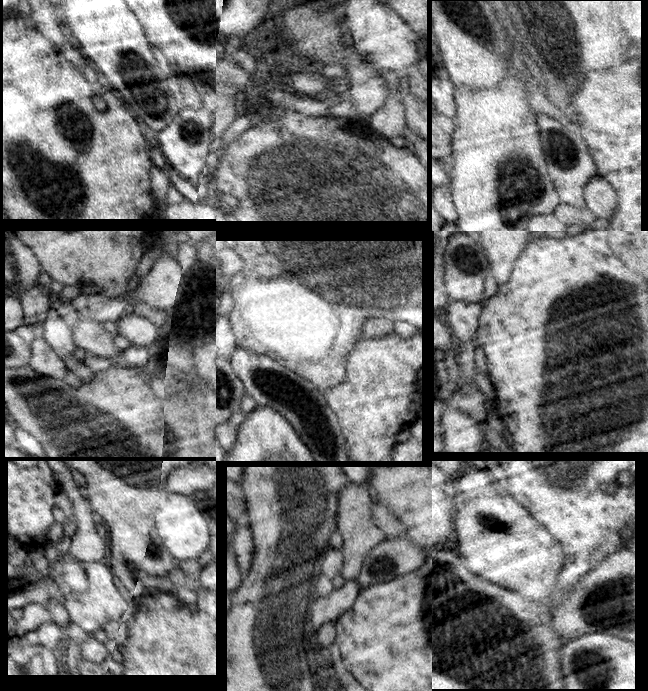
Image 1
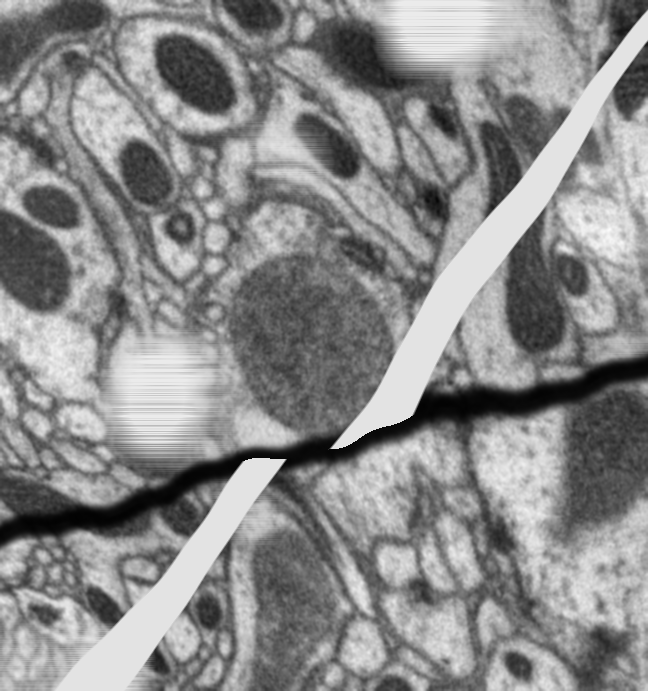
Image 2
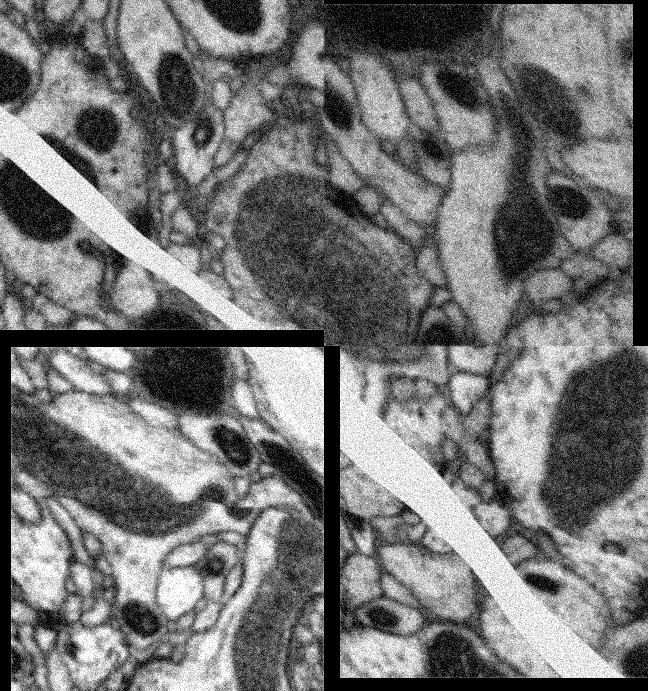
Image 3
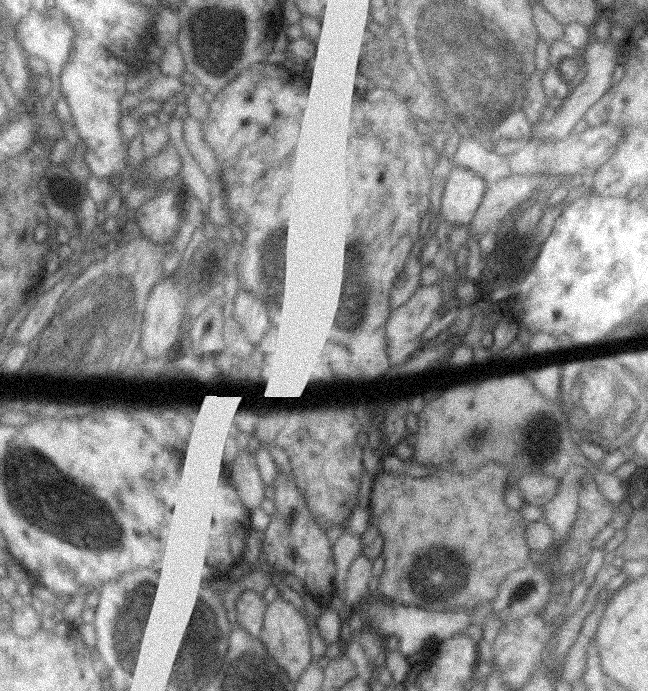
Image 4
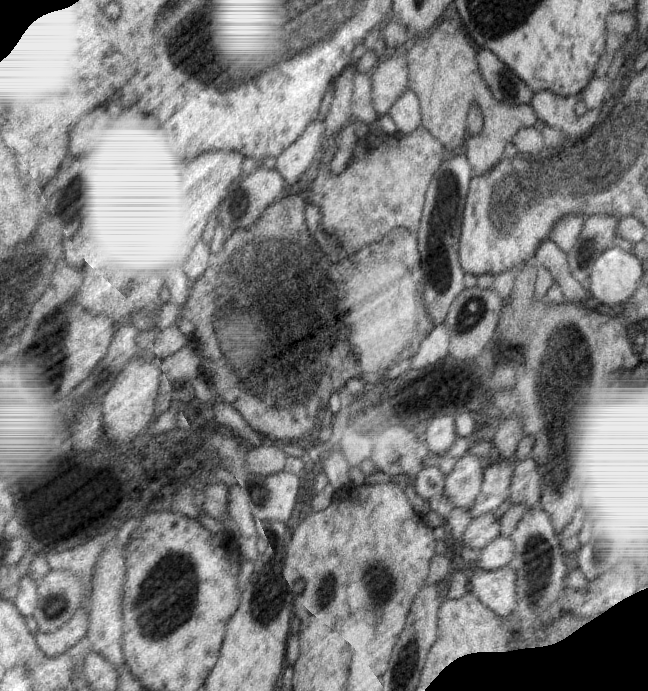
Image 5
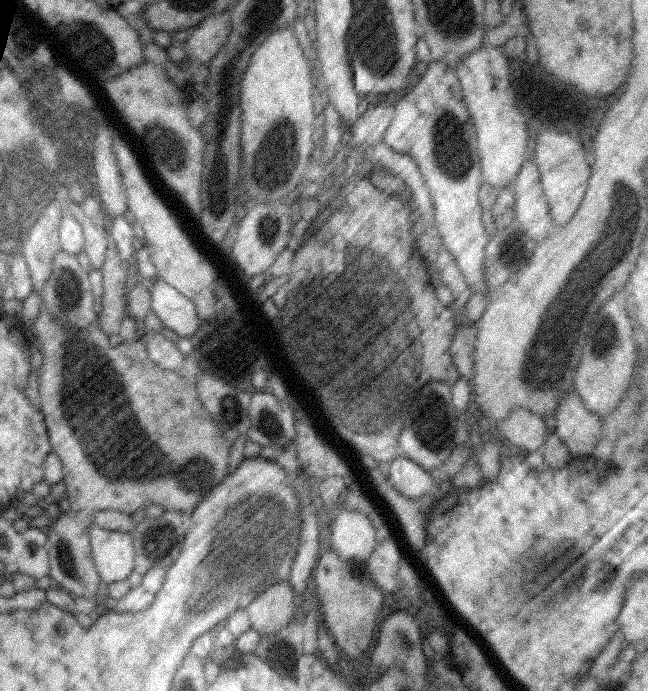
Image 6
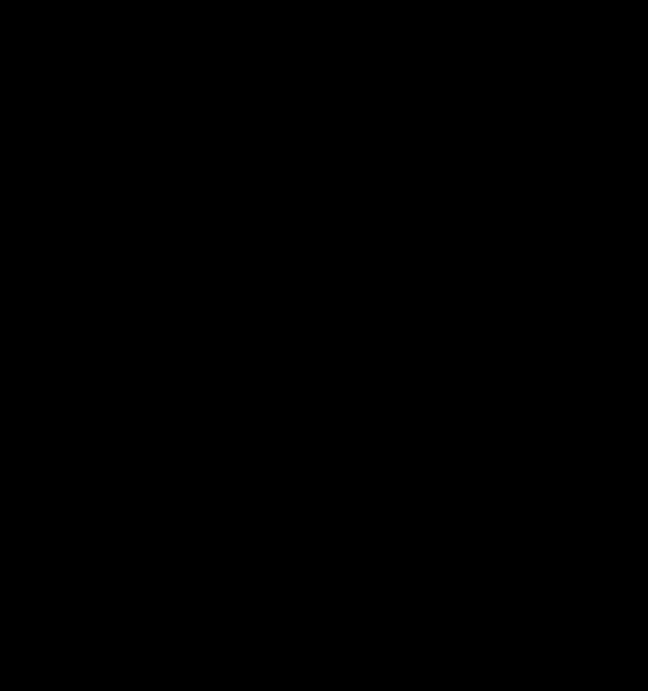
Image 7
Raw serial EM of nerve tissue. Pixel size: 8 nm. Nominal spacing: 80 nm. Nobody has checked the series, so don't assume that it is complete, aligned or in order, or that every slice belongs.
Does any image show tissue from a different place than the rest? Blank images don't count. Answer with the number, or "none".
4

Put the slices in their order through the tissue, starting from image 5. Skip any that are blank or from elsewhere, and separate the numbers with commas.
5, 1, 3, 2, 6

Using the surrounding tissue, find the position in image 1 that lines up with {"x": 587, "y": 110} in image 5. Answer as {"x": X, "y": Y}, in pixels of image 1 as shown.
{"x": 318, "y": 638}

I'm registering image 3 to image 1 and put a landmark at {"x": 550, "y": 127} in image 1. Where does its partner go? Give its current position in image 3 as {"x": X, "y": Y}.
{"x": 559, "y": 186}

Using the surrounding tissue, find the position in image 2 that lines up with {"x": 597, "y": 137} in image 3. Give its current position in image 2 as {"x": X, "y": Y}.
{"x": 595, "y": 192}

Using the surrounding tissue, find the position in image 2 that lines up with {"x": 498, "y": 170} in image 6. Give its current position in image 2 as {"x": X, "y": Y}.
{"x": 380, "y": 146}

